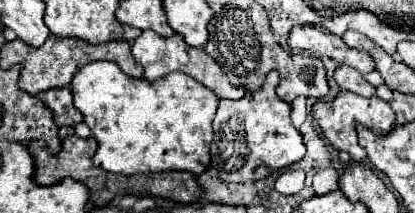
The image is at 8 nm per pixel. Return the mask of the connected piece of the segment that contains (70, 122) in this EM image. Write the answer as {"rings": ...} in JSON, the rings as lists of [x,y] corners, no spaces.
{"rings":[[[57,88],[57,90],[45,90],[39,94],[39,100],[51,108],[53,120],[57,126],[75,126],[83,122],[81,112],[75,110],[71,90],[69,88]]]}

